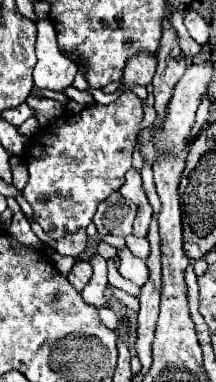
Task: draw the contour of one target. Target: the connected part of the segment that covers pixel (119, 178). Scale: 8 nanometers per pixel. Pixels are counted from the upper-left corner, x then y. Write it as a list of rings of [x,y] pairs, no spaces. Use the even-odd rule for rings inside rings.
[[[124,90],[116,102],[108,106],[102,104],[88,106],[78,114],[76,122],[56,118],[44,128],[38,128],[36,134],[28,140],[26,164],[30,180],[22,192],[34,210],[34,220],[42,226],[42,230],[50,238],[60,240],[66,234],[78,232],[80,228],[92,224],[96,206],[124,184],[124,174],[132,166],[132,150],[140,122],[142,122],[142,102],[134,92]]]

